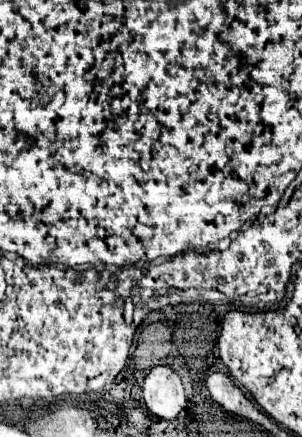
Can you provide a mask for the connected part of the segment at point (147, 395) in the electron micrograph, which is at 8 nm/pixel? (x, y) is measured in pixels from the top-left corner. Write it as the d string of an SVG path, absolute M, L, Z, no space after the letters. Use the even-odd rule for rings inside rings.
M165 364L151 368L151 372L147 374L143 386L143 398L147 410L165 420L177 418L187 406L185 388L179 374Z

